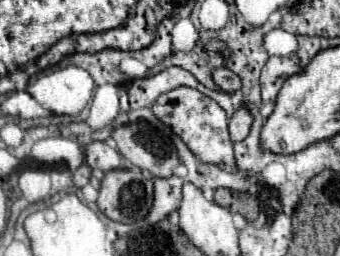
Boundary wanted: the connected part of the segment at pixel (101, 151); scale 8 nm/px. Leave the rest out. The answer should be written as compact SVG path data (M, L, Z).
M91 142L85 148L85 162L91 168L97 168L101 172L111 172L111 170L127 168L125 158L109 142Z

